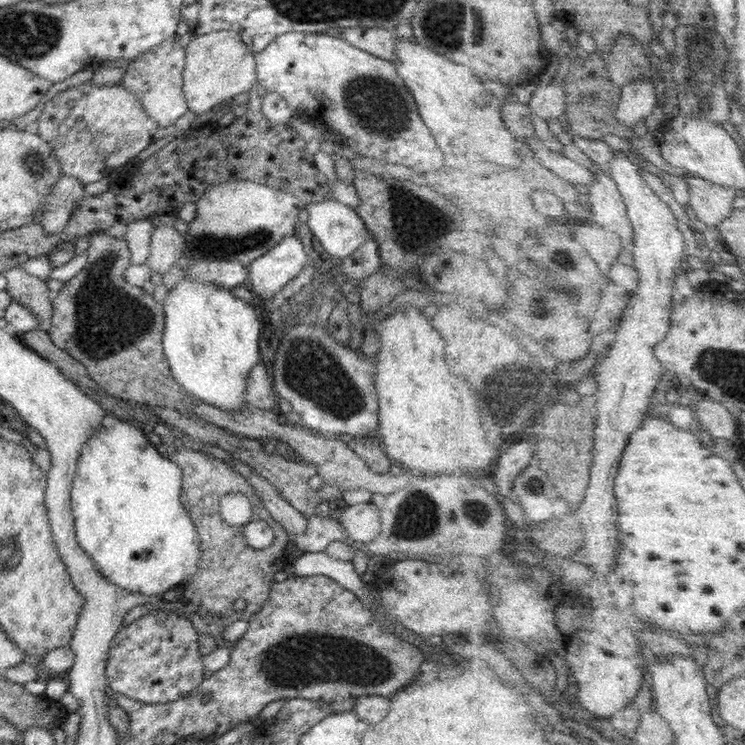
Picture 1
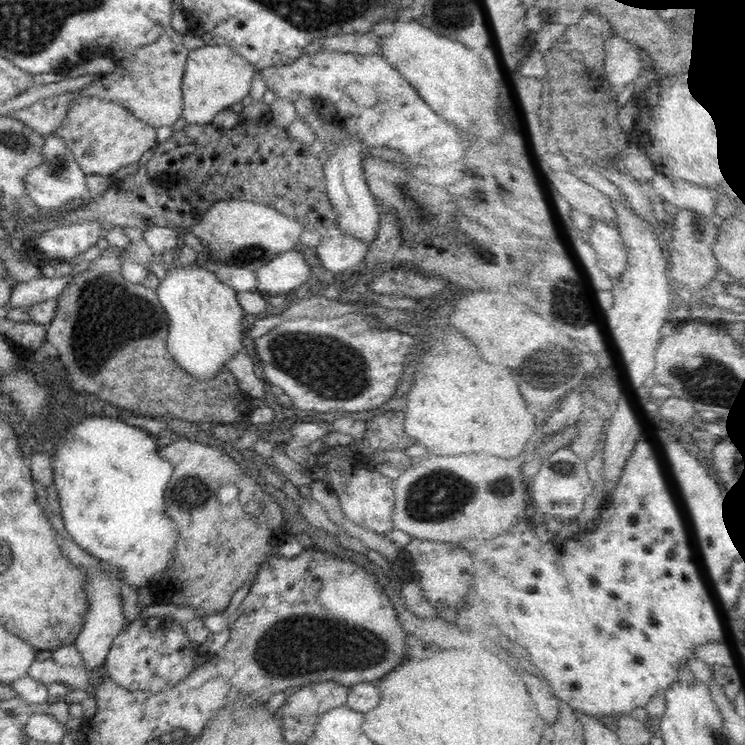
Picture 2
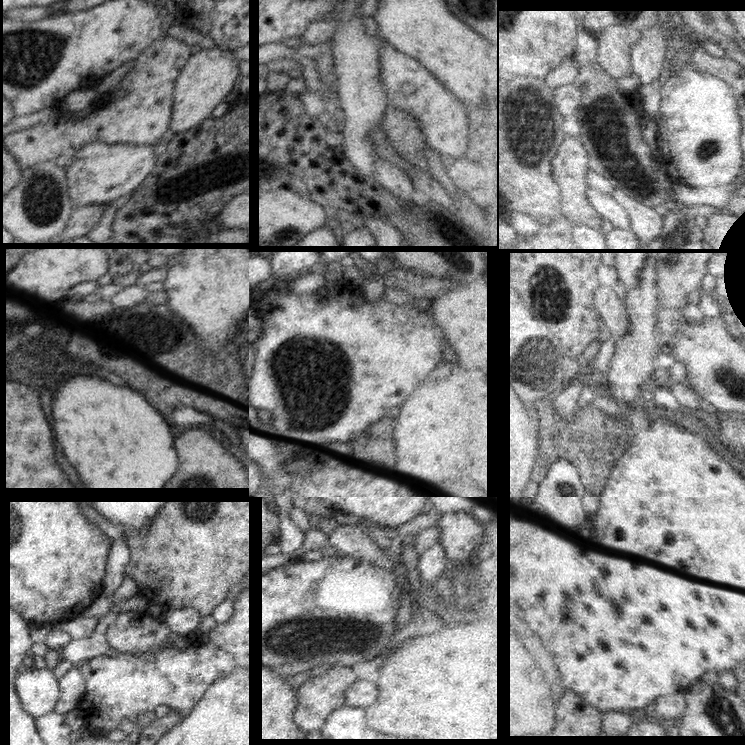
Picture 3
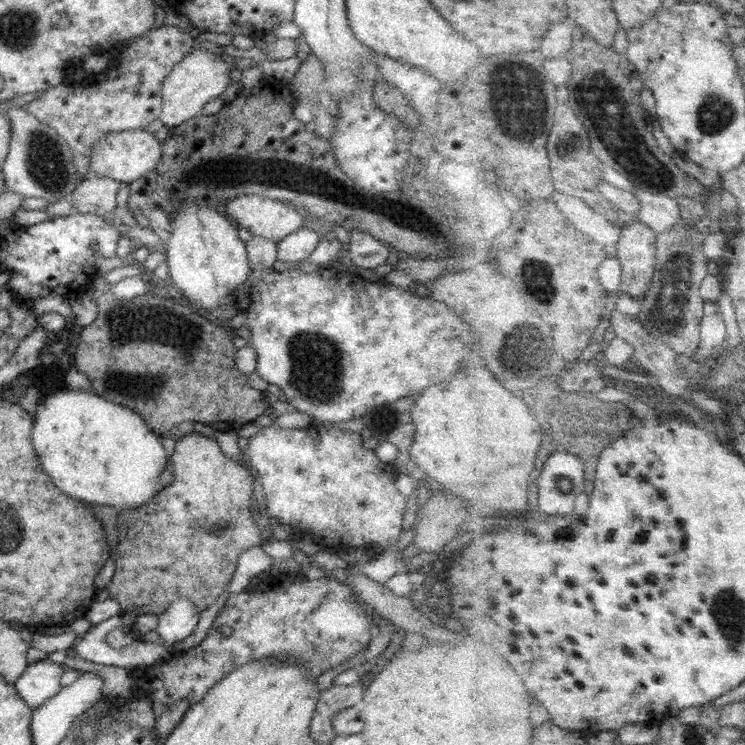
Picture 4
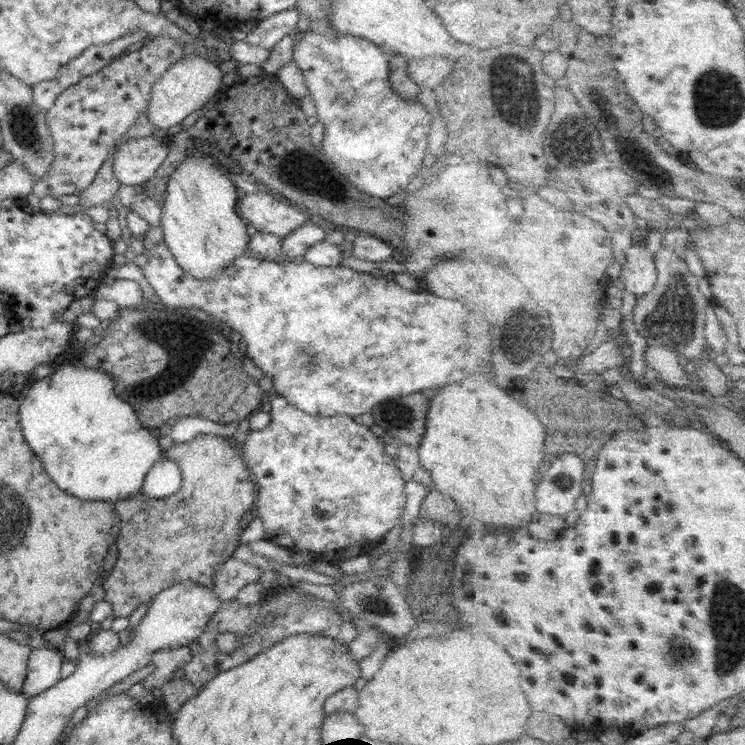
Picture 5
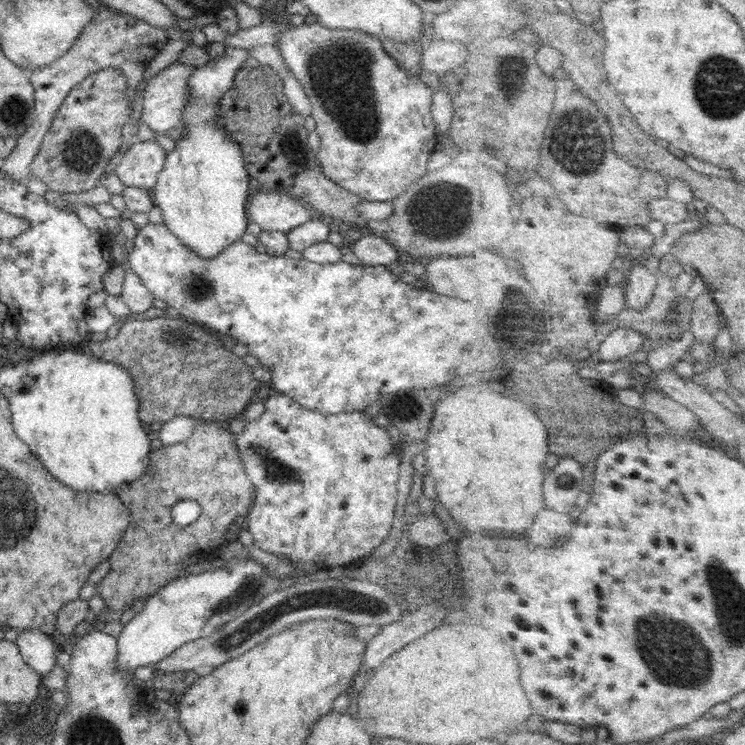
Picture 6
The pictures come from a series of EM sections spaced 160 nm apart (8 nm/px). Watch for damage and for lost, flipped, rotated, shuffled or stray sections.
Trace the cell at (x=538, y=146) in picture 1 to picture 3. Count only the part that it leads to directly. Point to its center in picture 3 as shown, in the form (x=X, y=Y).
(x=610, y=211)

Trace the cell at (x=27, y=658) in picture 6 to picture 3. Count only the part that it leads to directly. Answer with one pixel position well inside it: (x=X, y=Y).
(x=38, y=693)

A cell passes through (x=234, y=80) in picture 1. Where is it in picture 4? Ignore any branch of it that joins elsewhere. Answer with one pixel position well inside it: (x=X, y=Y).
(x=200, y=77)

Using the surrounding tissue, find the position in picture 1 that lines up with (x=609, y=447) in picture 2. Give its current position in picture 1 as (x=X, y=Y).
(x=590, y=469)

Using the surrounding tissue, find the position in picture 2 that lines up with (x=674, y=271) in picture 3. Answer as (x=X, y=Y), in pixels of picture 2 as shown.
(x=677, y=296)

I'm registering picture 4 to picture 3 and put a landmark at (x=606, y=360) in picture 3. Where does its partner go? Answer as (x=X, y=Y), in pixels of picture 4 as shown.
(x=606, y=358)

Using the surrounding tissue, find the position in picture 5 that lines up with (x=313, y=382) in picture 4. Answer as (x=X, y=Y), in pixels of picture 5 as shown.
(x=313, y=382)

